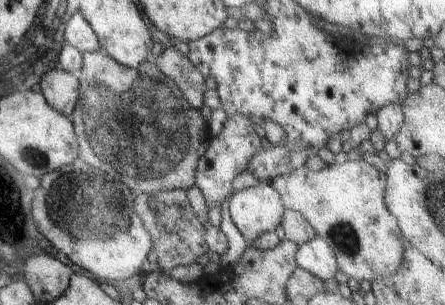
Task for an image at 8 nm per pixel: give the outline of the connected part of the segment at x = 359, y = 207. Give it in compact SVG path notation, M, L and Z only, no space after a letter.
M346 160L341 164L327 164L321 170L309 170L304 165L286 174L275 176L269 185L279 194L285 210L298 211L313 228L315 235L325 240L336 259L339 271L357 281L386 278L400 267L406 243L399 240L396 219L384 204L385 174L375 170L365 160Z

